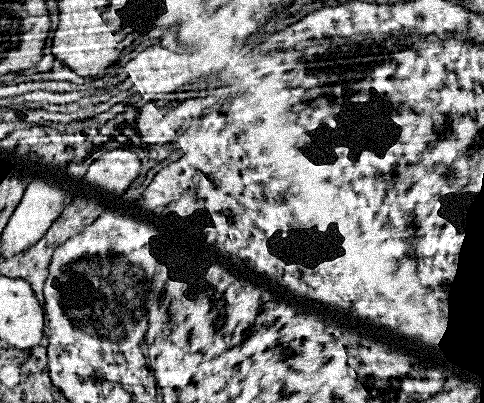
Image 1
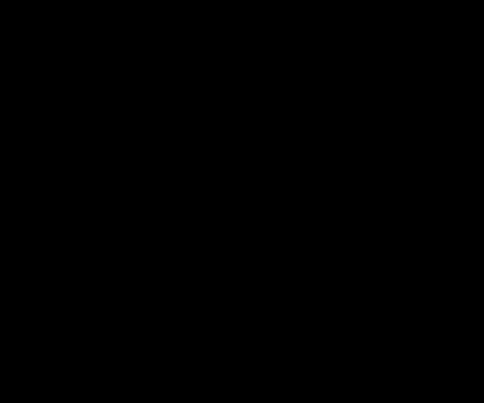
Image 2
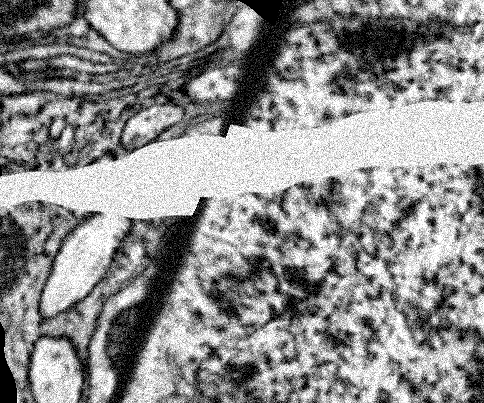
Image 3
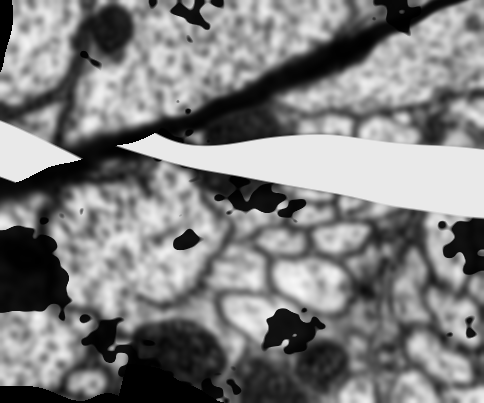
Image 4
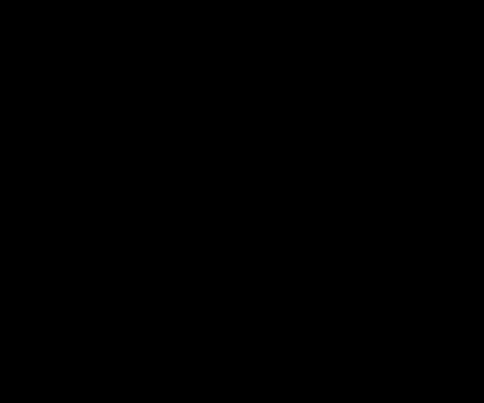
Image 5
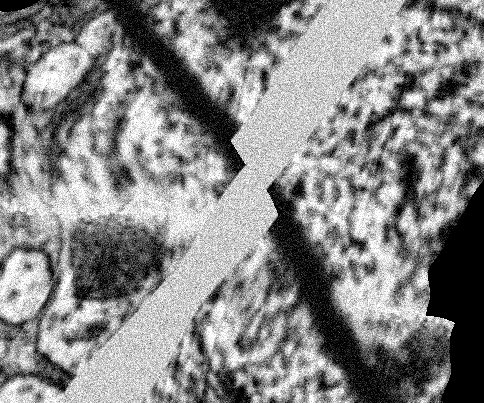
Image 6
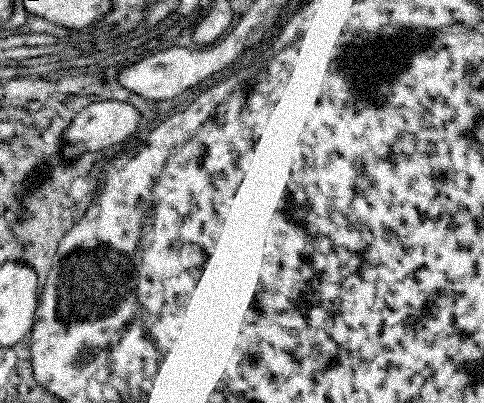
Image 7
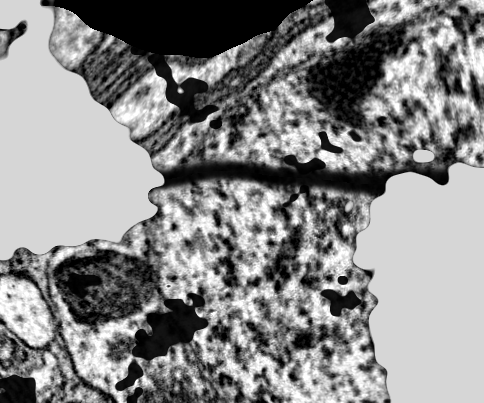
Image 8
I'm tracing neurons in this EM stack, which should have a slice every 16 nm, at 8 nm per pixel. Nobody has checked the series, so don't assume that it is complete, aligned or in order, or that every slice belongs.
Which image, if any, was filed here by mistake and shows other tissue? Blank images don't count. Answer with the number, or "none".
4

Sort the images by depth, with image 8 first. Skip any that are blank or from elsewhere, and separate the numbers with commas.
8, 7, 6, 1, 3

